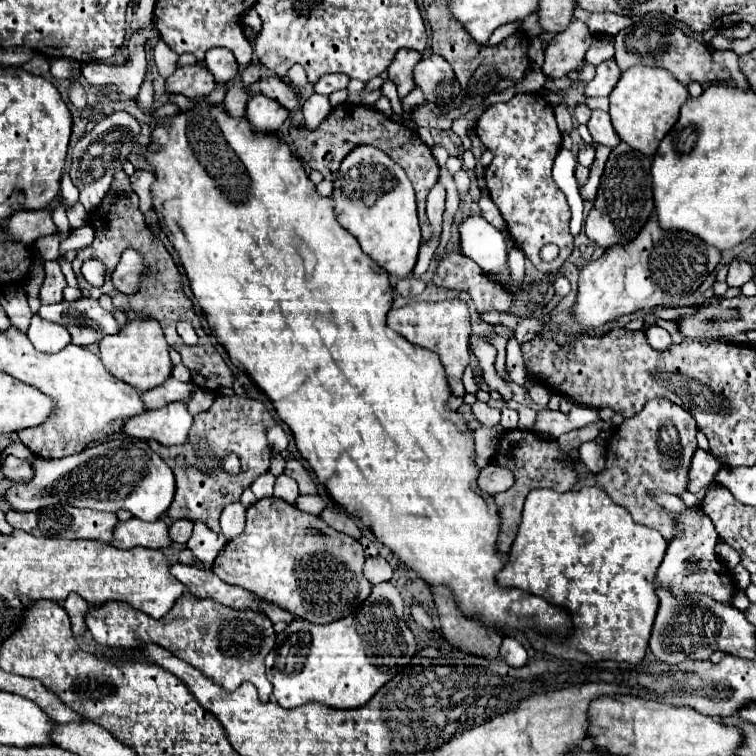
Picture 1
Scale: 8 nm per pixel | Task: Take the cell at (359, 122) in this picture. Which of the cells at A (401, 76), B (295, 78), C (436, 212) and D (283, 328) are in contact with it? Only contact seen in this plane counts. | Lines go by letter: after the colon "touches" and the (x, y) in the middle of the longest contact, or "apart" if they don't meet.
A: apart
B: apart
C: touches (426, 211)
D: touches (298, 157)

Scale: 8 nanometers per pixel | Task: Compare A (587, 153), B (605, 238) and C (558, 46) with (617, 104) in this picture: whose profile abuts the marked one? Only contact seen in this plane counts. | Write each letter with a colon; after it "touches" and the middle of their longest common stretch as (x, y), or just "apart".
A: apart
B: touches (636, 149)
C: apart

